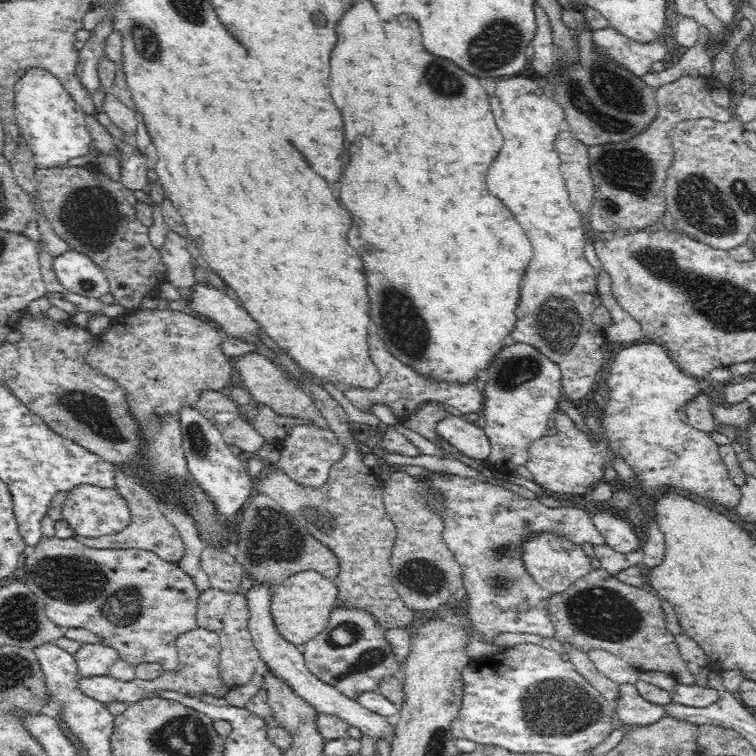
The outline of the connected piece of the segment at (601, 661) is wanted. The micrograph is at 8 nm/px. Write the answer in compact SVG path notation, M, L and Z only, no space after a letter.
M592 649L589 652L592 662L599 671L602 671L615 684L632 683L640 680L640 670L634 668L619 656L613 655L604 649Z

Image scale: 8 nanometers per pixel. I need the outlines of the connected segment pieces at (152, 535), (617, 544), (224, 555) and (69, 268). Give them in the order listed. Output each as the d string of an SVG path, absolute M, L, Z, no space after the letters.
M124 471L116 472L115 489L122 493L128 505L130 505L130 513L132 520L130 524L114 534L114 536L98 536L91 539L74 534L73 537L82 544L88 545L90 548L96 549L122 549L122 548L138 548L147 552L154 552L162 560L172 563L178 563L185 556L185 546L179 530L166 518L165 514L159 510L158 502L155 495L151 494L139 484L136 484Z
M602 512L602 514L594 516L593 523L605 538L605 544L615 552L631 554L639 551L638 538L634 536L632 528L624 520Z
M208 546L204 548L200 562L201 570L208 574L212 588L231 594L237 593L244 571L224 548Z
M72 250L57 256L53 269L60 284L72 294L100 298L110 293L110 283L102 267L81 252Z

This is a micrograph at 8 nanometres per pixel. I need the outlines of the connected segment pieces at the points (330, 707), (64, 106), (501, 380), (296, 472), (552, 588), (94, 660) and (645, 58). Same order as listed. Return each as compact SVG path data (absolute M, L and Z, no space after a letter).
M257 584L246 595L246 598L248 598L247 600L250 605L249 629L253 637L253 643L259 652L262 663L266 663L275 676L282 677L294 690L296 696L308 702L308 705L312 706L317 714L339 718L350 726L356 726L362 733L366 733L375 739L392 738L395 732L394 720L380 716L360 706L360 704L356 703L356 700L350 699L336 688L322 682L305 665L304 657L296 649L296 645L280 636L271 614L272 591L268 587L260 587Z
M30 68L14 88L14 115L22 140L32 151L36 169L66 167L68 162L94 152L93 137L86 126L87 113L47 69Z
M515 343L514 346L504 347L494 359L488 363L487 376L483 389L483 407L480 415L485 418L483 431L491 442L491 454L488 462L496 466L496 472L505 473L509 468L525 466L528 461L528 446L546 436L550 419L554 418L554 412L558 411L558 404L564 398L561 396L561 372L560 366L553 363L548 356L536 350L530 344Z
M297 424L277 444L280 451L280 461L274 467L281 470L286 476L304 487L324 485L328 480L328 468L336 464L343 456L343 448L336 435L328 428L321 429L316 425Z
M540 534L536 538L530 538L524 544L524 550L526 571L541 588L553 595L564 593L572 584L593 571L582 545L556 534Z
M83 643L74 657L80 677L106 674L111 664L119 658L116 649L101 643Z
M612 27L596 29L591 34L591 42L601 50L599 54L624 65L624 68L638 77L659 68L668 58L667 38L664 30L654 42L640 43L625 37Z

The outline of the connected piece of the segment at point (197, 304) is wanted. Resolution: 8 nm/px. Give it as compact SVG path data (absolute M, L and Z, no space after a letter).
M204 283L204 286L198 286L196 288L196 294L193 294L193 285L192 285L192 294L190 294L190 301L192 301L192 308L214 318L216 322L220 322L228 334L236 334L236 336L242 336L246 340L252 340L256 342L252 336L258 332L259 324L256 319L253 319L248 311L245 310L244 306L238 302L238 300L228 296L222 291L222 289L215 288L214 285L208 285Z

